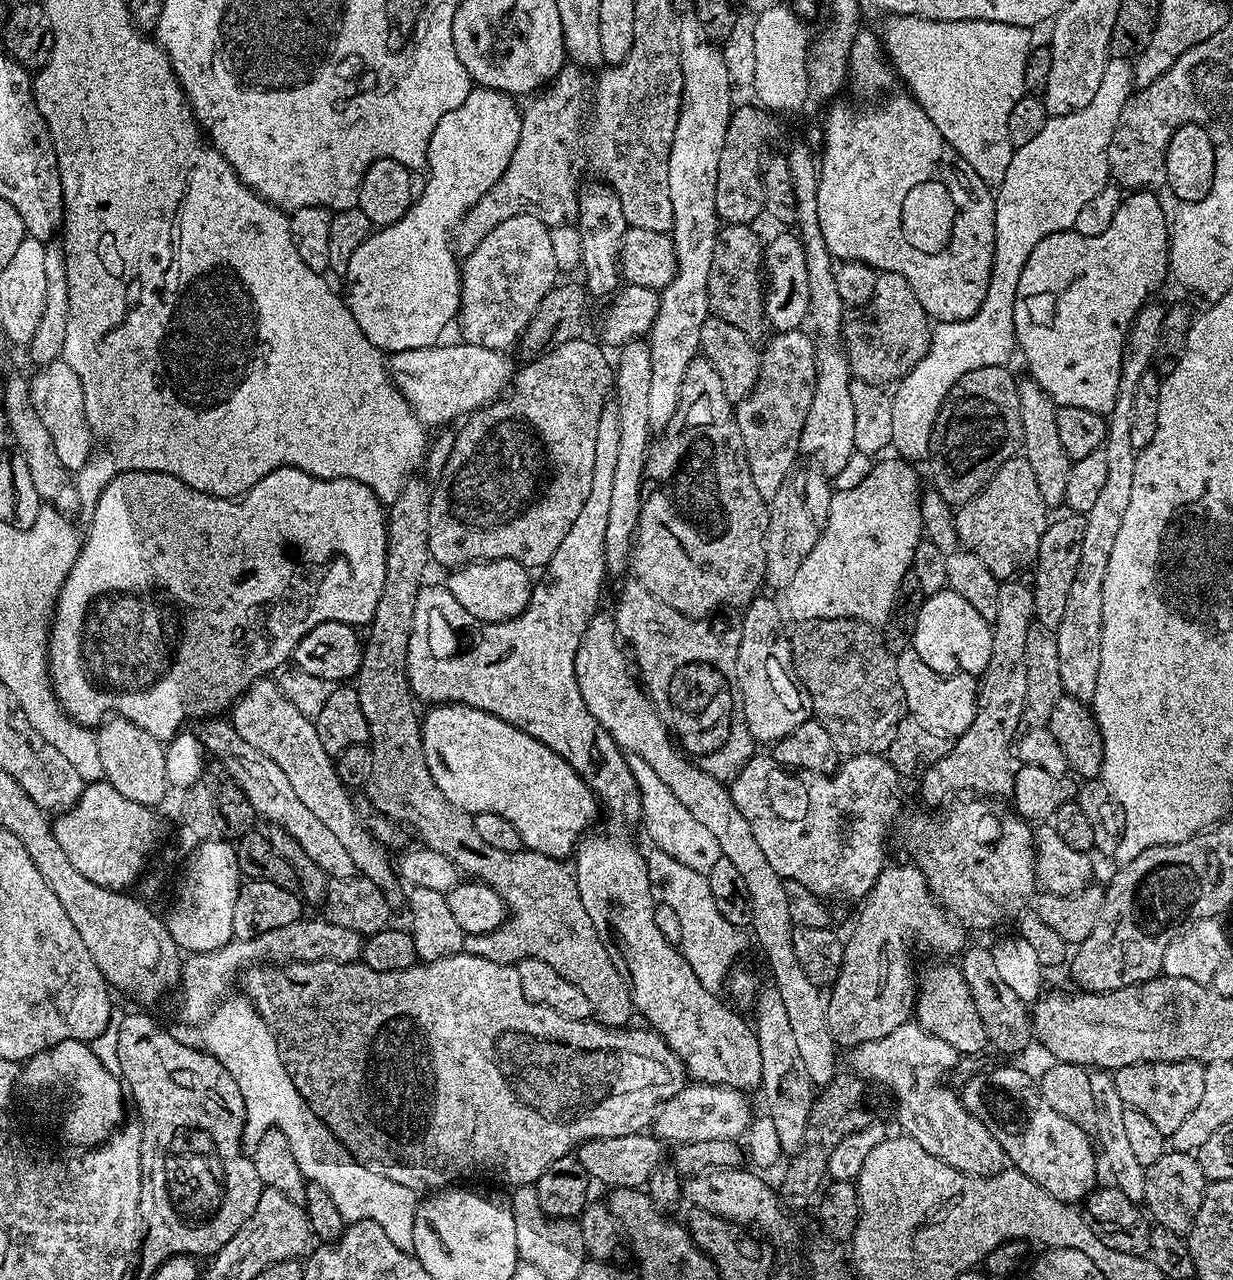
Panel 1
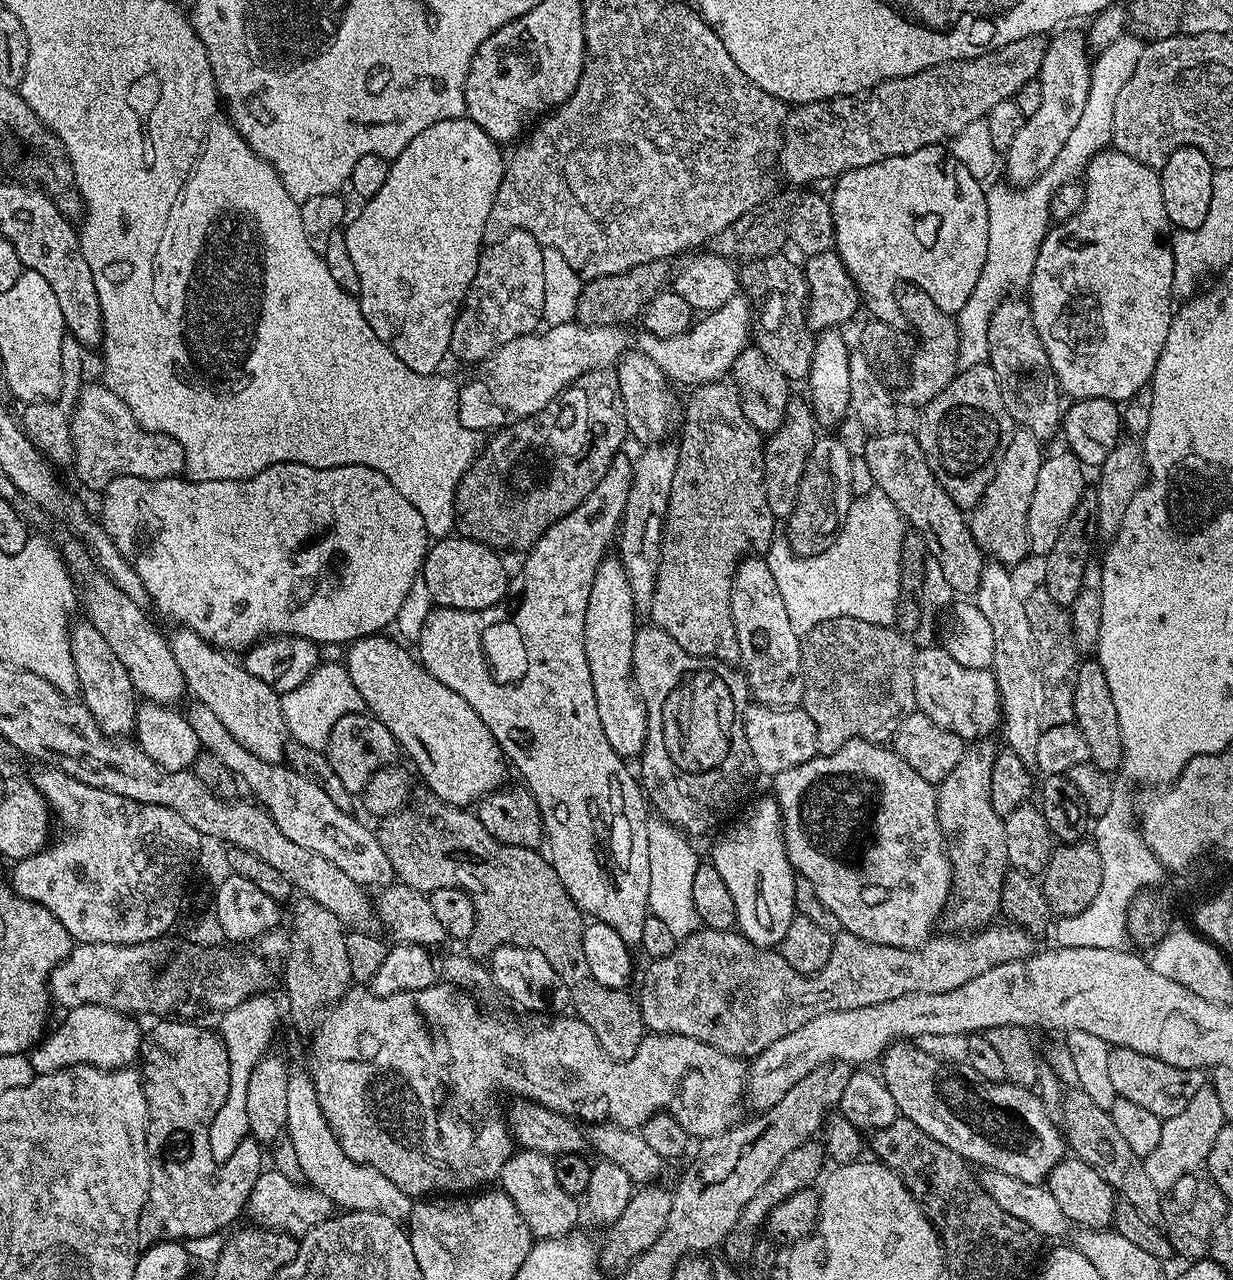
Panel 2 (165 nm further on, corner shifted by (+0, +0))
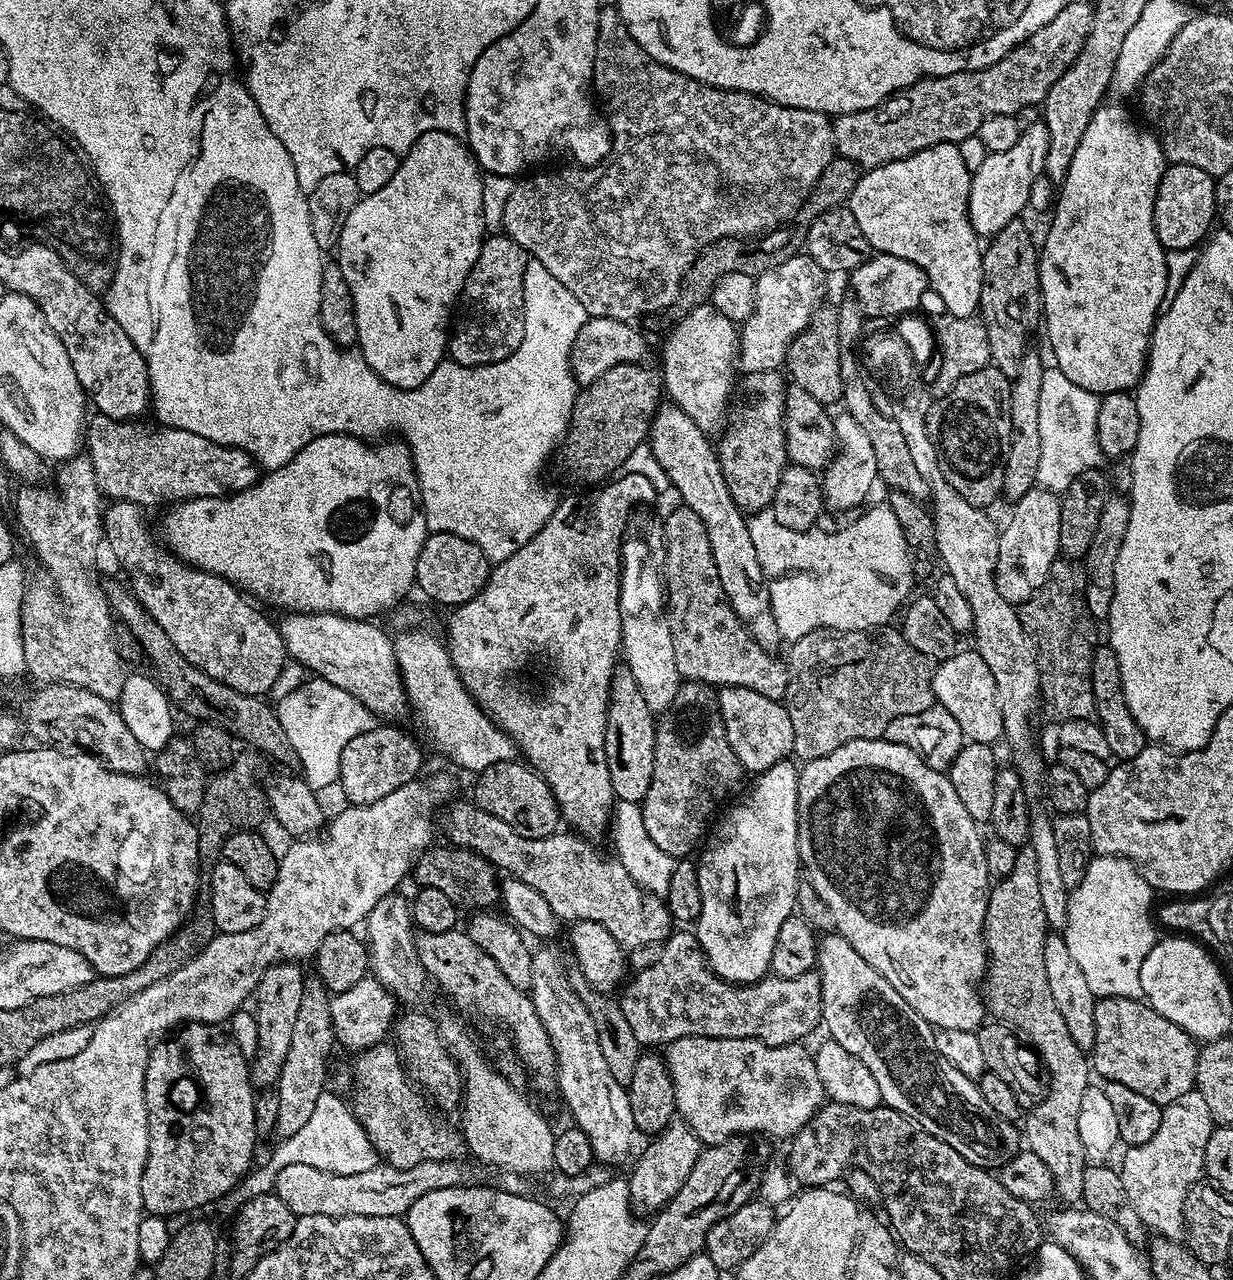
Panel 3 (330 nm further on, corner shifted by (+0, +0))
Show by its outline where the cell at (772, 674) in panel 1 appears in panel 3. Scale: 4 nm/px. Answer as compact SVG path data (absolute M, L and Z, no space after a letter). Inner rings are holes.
M671 402L661 403L655 412L651 413L648 426L646 443L651 448L654 458L658 458L658 464L662 470L666 470L666 478L669 485L680 491L683 503L706 526L706 534L710 538L710 550L714 554L714 566L718 566L718 582L722 582L722 590L728 596L728 601L733 610L738 614L738 618L748 628L748 633L762 646L766 652L775 653L776 647L782 644L782 637L778 630L778 622L772 613L770 606L770 594L762 570L758 566L758 554L754 554L754 542L750 542L750 530L745 513L736 505L730 490L726 486L726 478L722 474L720 457L717 449L710 441L709 433L703 432L694 418L686 414L678 405Z

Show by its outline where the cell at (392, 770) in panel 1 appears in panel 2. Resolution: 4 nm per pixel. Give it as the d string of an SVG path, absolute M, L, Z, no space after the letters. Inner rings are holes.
M431 794L423 795L409 799L403 808L383 817L379 821L380 828L375 829L386 858L390 858L393 873L399 874L399 883L425 894L439 888L461 888L470 893L476 911L476 929L466 942L467 955L473 958L488 958L503 944L538 950L538 954L542 954L542 958L546 958L546 962L554 966L554 974L558 974L558 978L562 978L562 982L570 990L570 1000L574 1008L576 1004L575 1015L582 1022L586 1022L590 1030L594 1030L594 1038L598 1038L602 1050L606 1050L606 1054L610 1054L610 1058L615 1060L634 1058L646 1035L639 1003L633 997L631 1000L625 989L602 986L591 974L585 951L582 950L585 917L568 896L568 891L562 886L551 863L543 855L540 857L541 853L537 849L503 844L486 834L486 826L482 826L475 811L448 804Z

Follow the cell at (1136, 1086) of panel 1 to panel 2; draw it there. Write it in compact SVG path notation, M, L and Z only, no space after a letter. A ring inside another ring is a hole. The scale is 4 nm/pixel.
M1113 1047L1109 1054L1111 1081L1117 1096L1130 1098L1138 1106L1158 1114L1163 1121L1169 1120L1174 1114L1182 1114L1186 1110L1190 1098L1205 1087L1206 1076L1199 1068L1179 1068L1162 1062L1156 1056L1138 1054L1138 1050Z

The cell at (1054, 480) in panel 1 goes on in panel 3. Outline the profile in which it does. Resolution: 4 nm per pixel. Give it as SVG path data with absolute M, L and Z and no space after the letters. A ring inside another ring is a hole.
M1023 219L1011 220L994 236L983 249L982 294L980 300L980 316L987 326L987 337L990 341L990 361L1002 374L1014 377L1022 366L1022 358L1027 355L1028 334L1042 318L1042 301L1040 298L1039 251L1030 236Z

